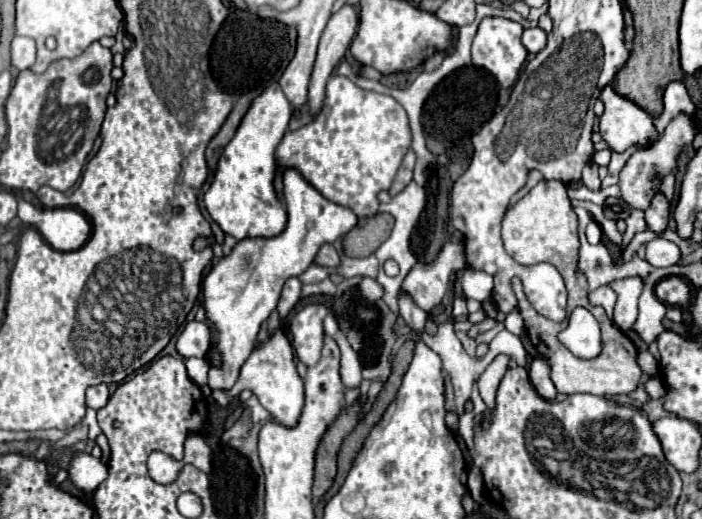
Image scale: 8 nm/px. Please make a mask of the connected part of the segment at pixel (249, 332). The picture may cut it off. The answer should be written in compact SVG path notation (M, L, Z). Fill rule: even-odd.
M296 169L282 171L284 205L288 213L286 229L270 239L242 239L236 243L228 257L222 257L218 265L210 269L204 279L204 307L208 321L214 323L216 343L222 355L220 369L210 367L210 389L230 389L238 377L240 365L252 353L258 329L270 311L276 309L282 285L288 277L298 277L314 261L318 249L324 243L332 243L346 235L358 221L358 217L316 191Z

